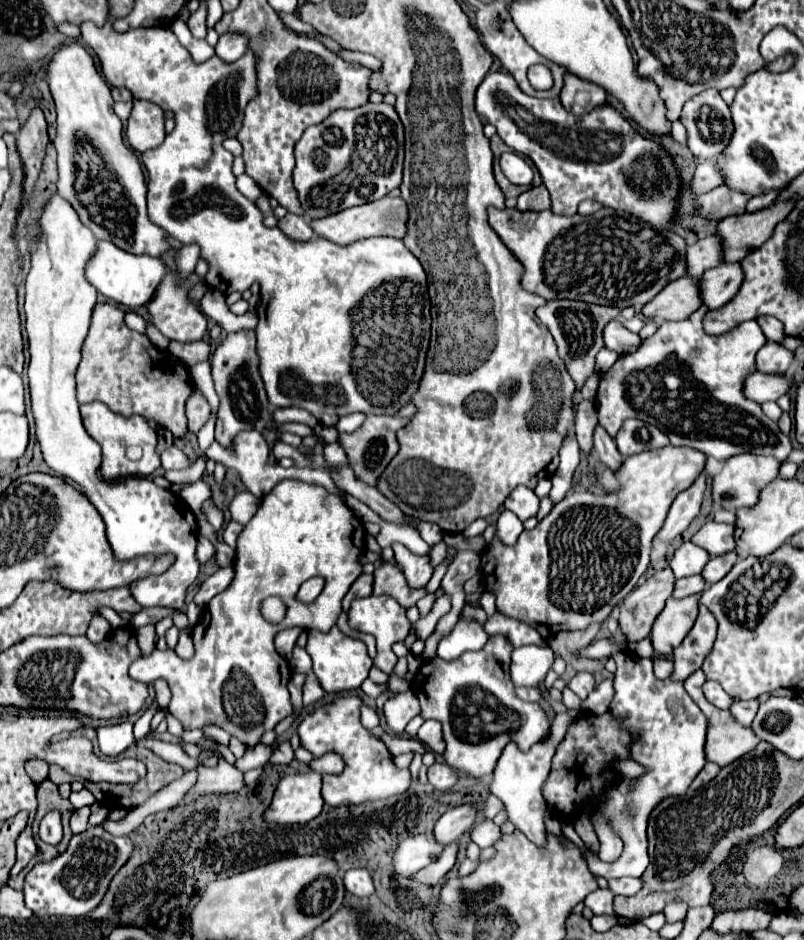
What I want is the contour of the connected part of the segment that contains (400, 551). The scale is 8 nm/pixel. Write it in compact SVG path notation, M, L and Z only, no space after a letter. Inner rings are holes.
M393 544L393 552L395 552L395 561L397 566L401 566L407 582L413 588L421 588L431 580L433 574L433 566L431 566L431 558L429 554L425 556L417 556L413 552L409 552L403 544Z

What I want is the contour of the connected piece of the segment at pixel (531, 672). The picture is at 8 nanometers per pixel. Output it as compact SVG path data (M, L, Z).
M523 646L513 650L511 680L515 686L537 686L541 680L545 680L553 658L553 652L541 646Z

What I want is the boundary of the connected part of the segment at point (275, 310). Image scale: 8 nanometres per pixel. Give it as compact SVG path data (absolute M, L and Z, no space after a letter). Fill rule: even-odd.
M87 22L81 24L81 38L97 54L109 84L125 86L133 98L155 102L175 114L175 128L165 136L165 142L141 156L149 174L149 218L181 244L197 242L201 246L201 256L209 262L209 274L205 278L211 288L219 288L225 294L242 293L253 282L261 284L257 350L269 402L275 408L305 408L323 426L335 426L341 416L351 412L397 414L417 392L425 368L431 328L425 272L419 260L397 238L367 238L349 246L337 246L325 238L293 242L285 238L279 228L263 226L259 208L235 188L235 176L231 172L233 154L221 144L225 138L237 134L243 122L243 110L255 96L253 52L247 52L233 64L225 64L217 56L195 64L171 28L137 28L119 34L109 24L97 28ZM301 382L305 382L305 386L337 388L301 388Z

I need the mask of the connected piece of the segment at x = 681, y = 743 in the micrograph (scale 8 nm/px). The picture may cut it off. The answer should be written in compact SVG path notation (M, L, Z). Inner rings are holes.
M631 650L617 652L617 672L613 674L615 696L609 704L611 716L615 716L631 734L631 758L645 768L645 774L635 778L621 776L609 792L607 804L603 804L603 816L623 840L623 854L613 864L603 864L597 872L603 878L641 876L649 864L647 856L647 818L651 812L671 796L683 796L693 778L705 766L705 734L707 718L693 704L685 692L683 682L657 680L653 676L653 660L641 658Z

